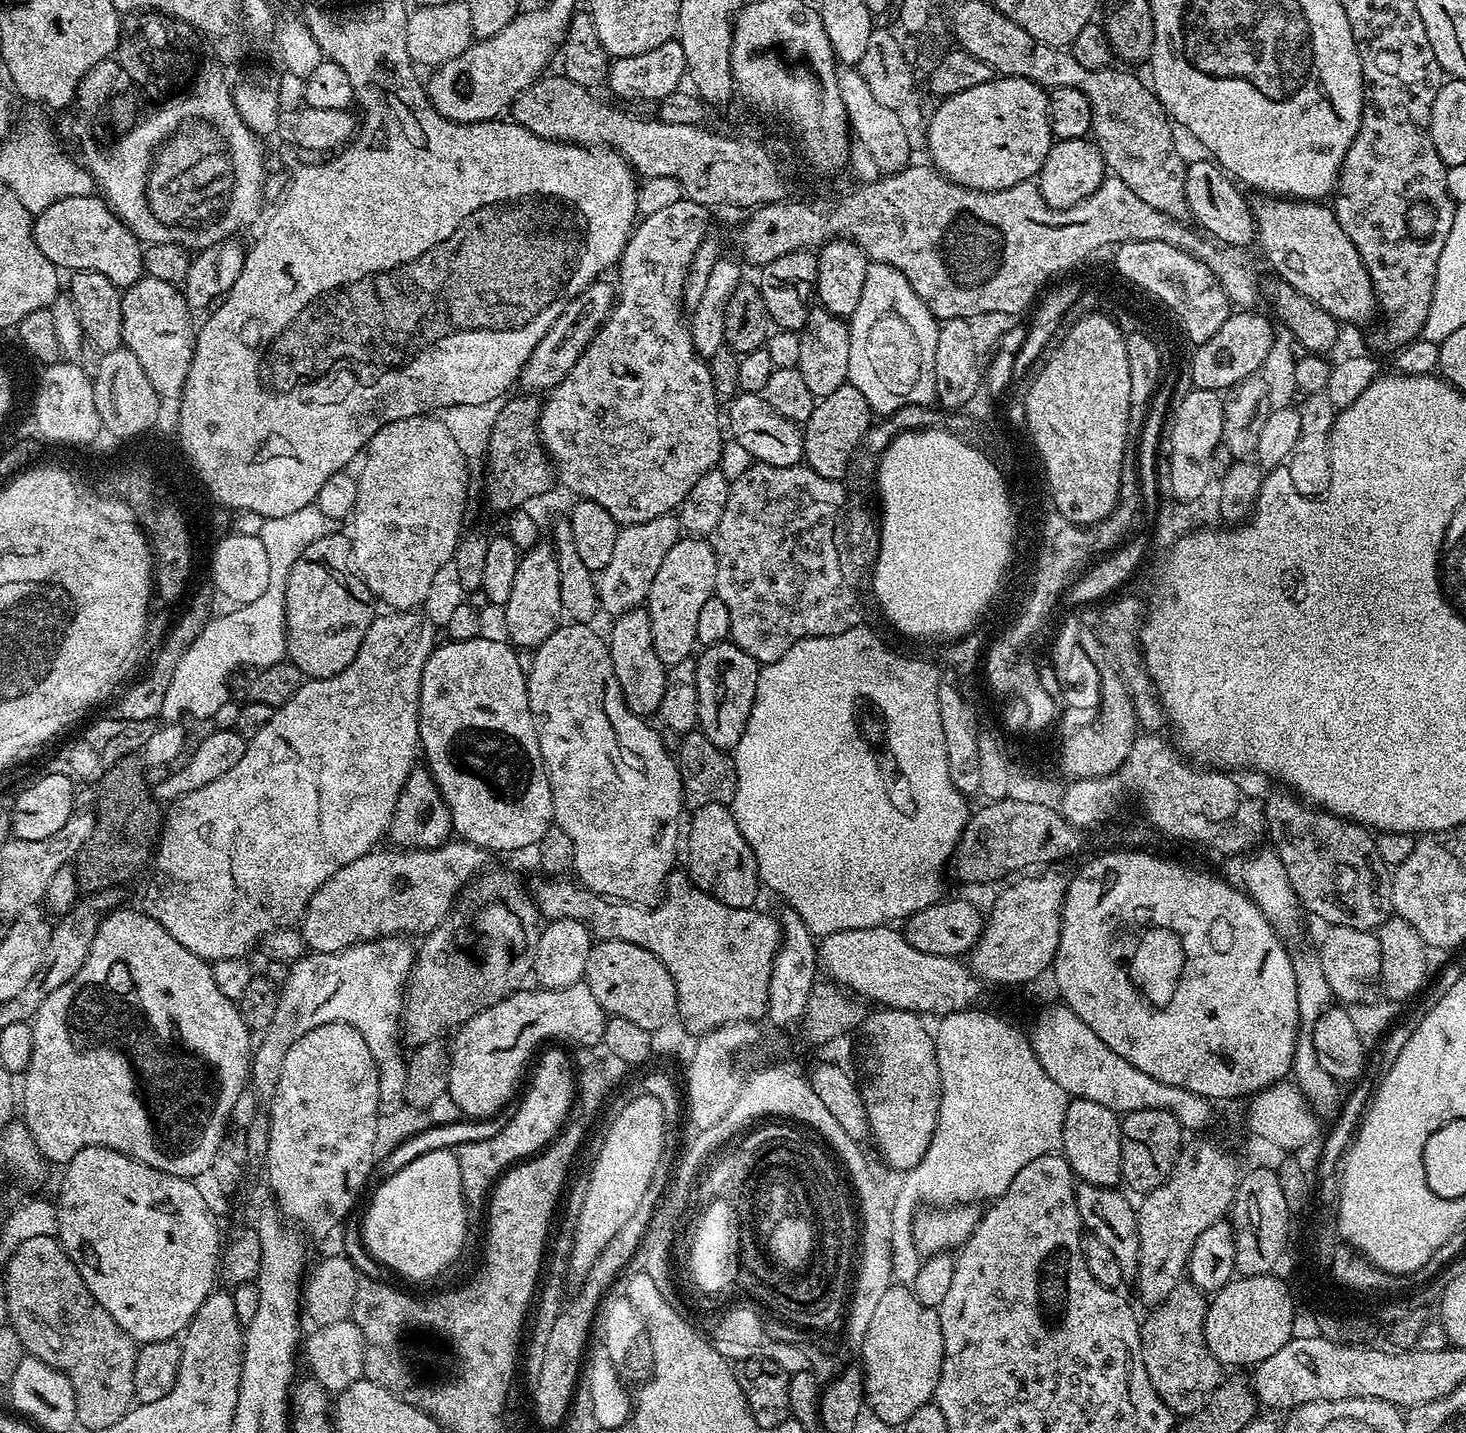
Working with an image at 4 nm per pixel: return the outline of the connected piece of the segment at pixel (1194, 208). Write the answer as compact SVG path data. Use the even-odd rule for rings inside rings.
M1203 158L1204 160L1196 160L1187 165L1188 177L1186 178L1186 202L1188 203L1188 211L1191 219L1196 219L1195 223L1211 239L1219 242L1221 245L1238 248L1241 250L1247 249L1247 244L1257 239L1256 235L1256 220L1252 217L1252 205L1249 197L1244 197L1241 185L1237 183L1233 177L1229 176L1215 160L1211 158Z

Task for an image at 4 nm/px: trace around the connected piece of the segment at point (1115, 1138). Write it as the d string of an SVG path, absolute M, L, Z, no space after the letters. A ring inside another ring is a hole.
M1073 1099L1069 1103L1064 1119L1062 1155L1083 1183L1103 1188L1114 1188L1121 1183L1120 1121L1117 1113L1098 1102Z

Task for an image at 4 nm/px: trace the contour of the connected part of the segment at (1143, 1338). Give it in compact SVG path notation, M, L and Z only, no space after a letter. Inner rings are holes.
M1181 1282L1170 1290L1168 1297L1151 1309L1148 1317L1143 1317L1140 1326L1140 1349L1146 1374L1162 1402L1177 1417L1186 1417L1197 1412L1210 1398L1214 1389L1222 1381L1222 1366L1212 1357L1204 1337L1204 1319L1208 1313L1209 1297L1197 1290L1191 1282Z

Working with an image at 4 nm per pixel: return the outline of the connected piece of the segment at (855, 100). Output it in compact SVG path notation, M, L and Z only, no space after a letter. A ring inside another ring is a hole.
M842 66L837 69L837 76L839 93L847 110L849 129L853 136L849 147L849 165L853 168L857 181L870 183L900 172L911 161L910 138L900 118L901 113L875 101L874 94L867 89L866 80L862 78L859 69Z

